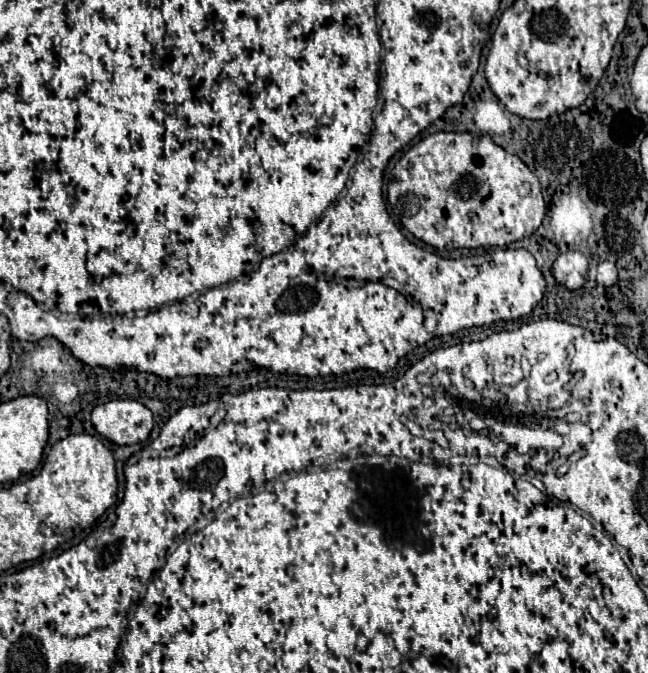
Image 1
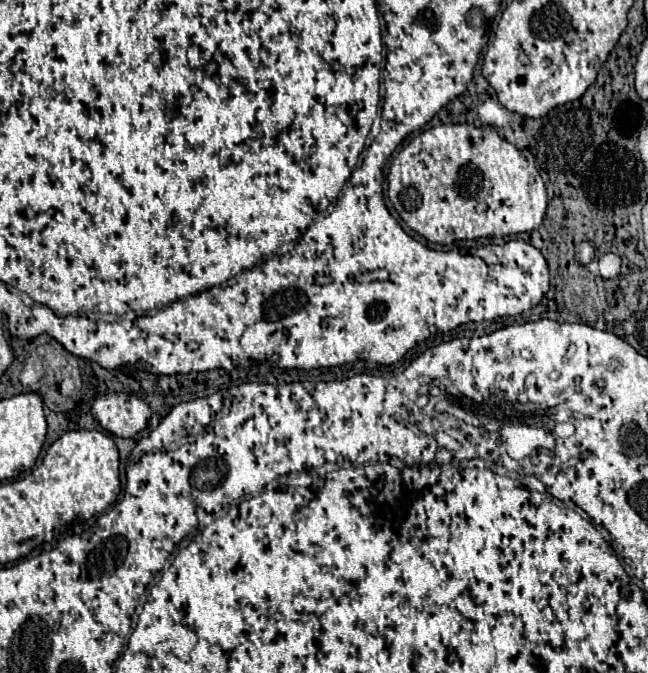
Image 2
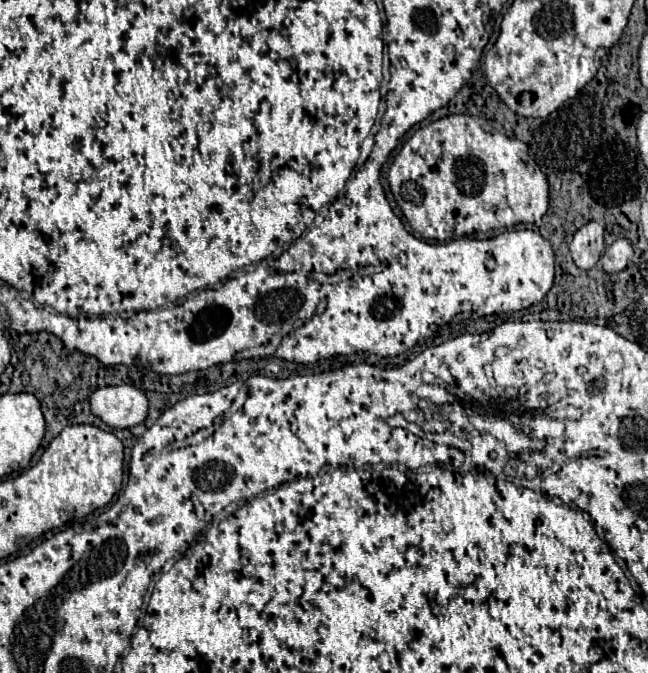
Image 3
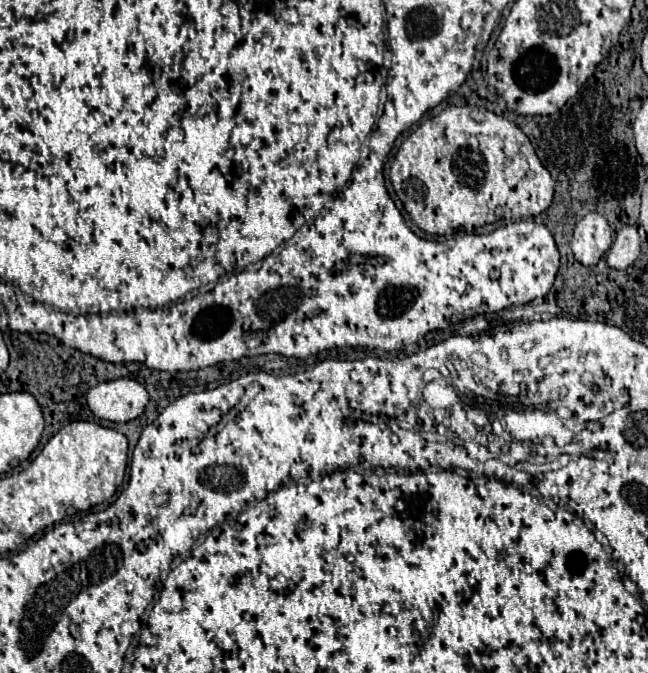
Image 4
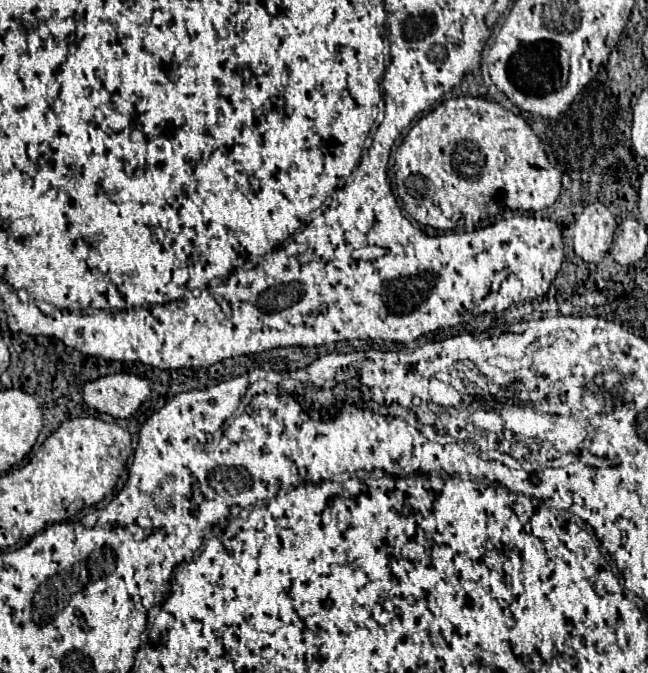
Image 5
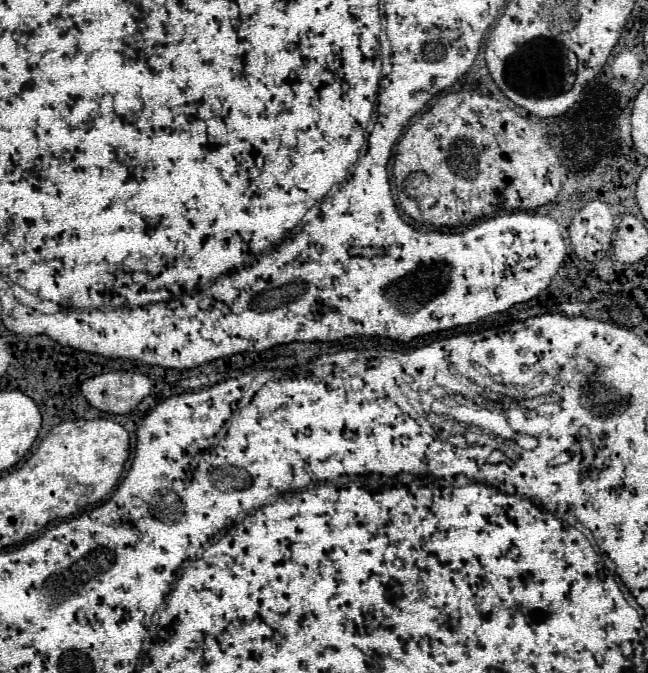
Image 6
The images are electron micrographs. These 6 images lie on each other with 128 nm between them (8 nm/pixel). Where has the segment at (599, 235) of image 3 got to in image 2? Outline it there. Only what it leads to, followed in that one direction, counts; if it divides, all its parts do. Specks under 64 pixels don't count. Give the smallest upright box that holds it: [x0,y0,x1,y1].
[576,240,622,278]

